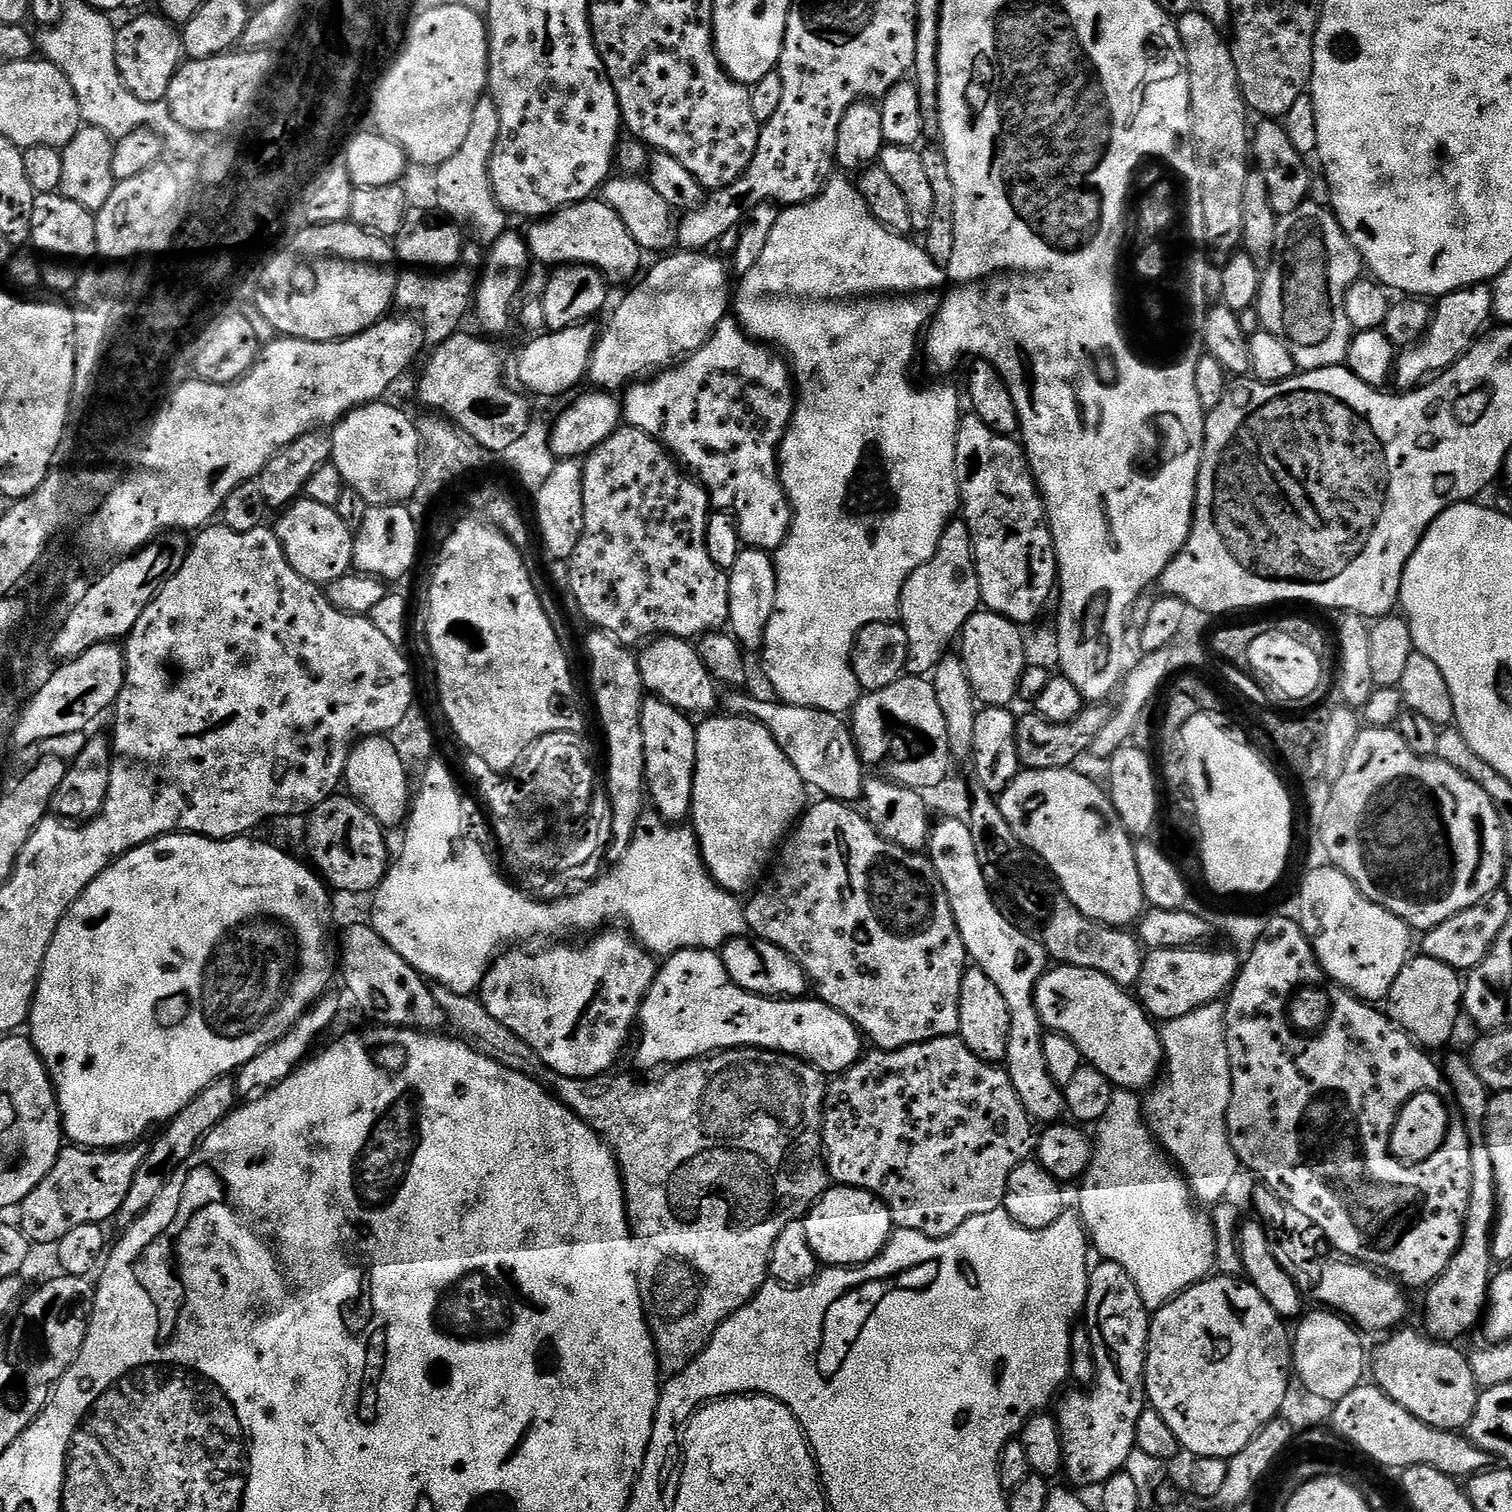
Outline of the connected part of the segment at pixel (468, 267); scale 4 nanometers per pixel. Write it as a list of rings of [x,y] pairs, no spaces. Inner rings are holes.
[[[472,250],[465,251],[463,262],[451,270],[441,271],[439,274],[429,274],[424,270],[404,270],[396,278],[395,307],[400,310],[412,312],[424,312],[422,327],[424,338],[429,345],[437,346],[446,342],[456,332],[461,331],[464,315],[471,313],[476,298],[476,286],[478,283],[478,268],[472,263],[476,256]]]

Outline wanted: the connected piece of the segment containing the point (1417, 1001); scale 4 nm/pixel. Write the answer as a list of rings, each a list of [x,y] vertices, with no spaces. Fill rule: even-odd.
[[[1423,954],[1413,955],[1402,966],[1402,970],[1398,970],[1394,986],[1390,986],[1386,1001],[1387,1015],[1421,1048],[1433,1050],[1455,1034],[1460,1016],[1462,1020],[1464,985],[1461,973],[1446,966],[1446,962],[1438,962]]]

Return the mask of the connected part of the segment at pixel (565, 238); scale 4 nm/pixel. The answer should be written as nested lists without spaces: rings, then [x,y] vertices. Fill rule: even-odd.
[[[593,198],[568,208],[559,208],[554,215],[535,221],[531,227],[526,232],[528,250],[535,259],[536,256],[540,259],[537,261],[541,265],[589,264],[599,268],[612,282],[628,280],[641,271],[642,249],[634,242],[626,222],[622,222],[622,218],[618,218],[618,214],[603,199]]]

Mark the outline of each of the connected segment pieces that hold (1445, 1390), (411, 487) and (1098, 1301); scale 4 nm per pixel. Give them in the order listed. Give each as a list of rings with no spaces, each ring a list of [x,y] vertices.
[[[1401,1327],[1399,1330],[1393,1331],[1387,1337],[1388,1340],[1376,1352],[1376,1357],[1371,1357],[1370,1372],[1374,1377],[1376,1387],[1380,1388],[1390,1398],[1394,1398],[1394,1402],[1398,1402],[1398,1406],[1402,1406],[1406,1410],[1410,1410],[1410,1414],[1414,1414],[1414,1418],[1418,1418],[1422,1422],[1426,1422],[1435,1428],[1446,1428],[1449,1430],[1467,1429],[1470,1418],[1474,1418],[1474,1410],[1478,1406],[1478,1398],[1481,1394],[1481,1387],[1474,1378],[1474,1370],[1472,1369],[1472,1361],[1467,1355],[1463,1356],[1459,1352],[1459,1347],[1451,1344],[1442,1344],[1439,1340],[1430,1340],[1423,1331]]]
[[[389,402],[363,404],[349,412],[339,424],[331,429],[332,458],[331,463],[338,466],[347,487],[358,490],[366,498],[369,506],[378,504],[404,504],[411,499],[418,489],[420,480],[420,438],[417,421],[408,417],[400,408]]]
[[[1101,1259],[1100,1265],[1093,1267],[1088,1274],[1088,1302],[1086,1305],[1086,1327],[1092,1335],[1092,1345],[1096,1355],[1096,1382],[1087,1390],[1076,1390],[1064,1401],[1059,1401],[1060,1409],[1054,1412],[1060,1423],[1060,1437],[1064,1451],[1063,1471],[1076,1484],[1096,1484],[1102,1486],[1116,1472],[1125,1471],[1125,1464],[1132,1451],[1137,1449],[1136,1431],[1138,1420],[1146,1409],[1144,1394],[1144,1367],[1148,1353],[1148,1330],[1150,1313],[1134,1286],[1134,1278],[1118,1266],[1118,1262]]]

